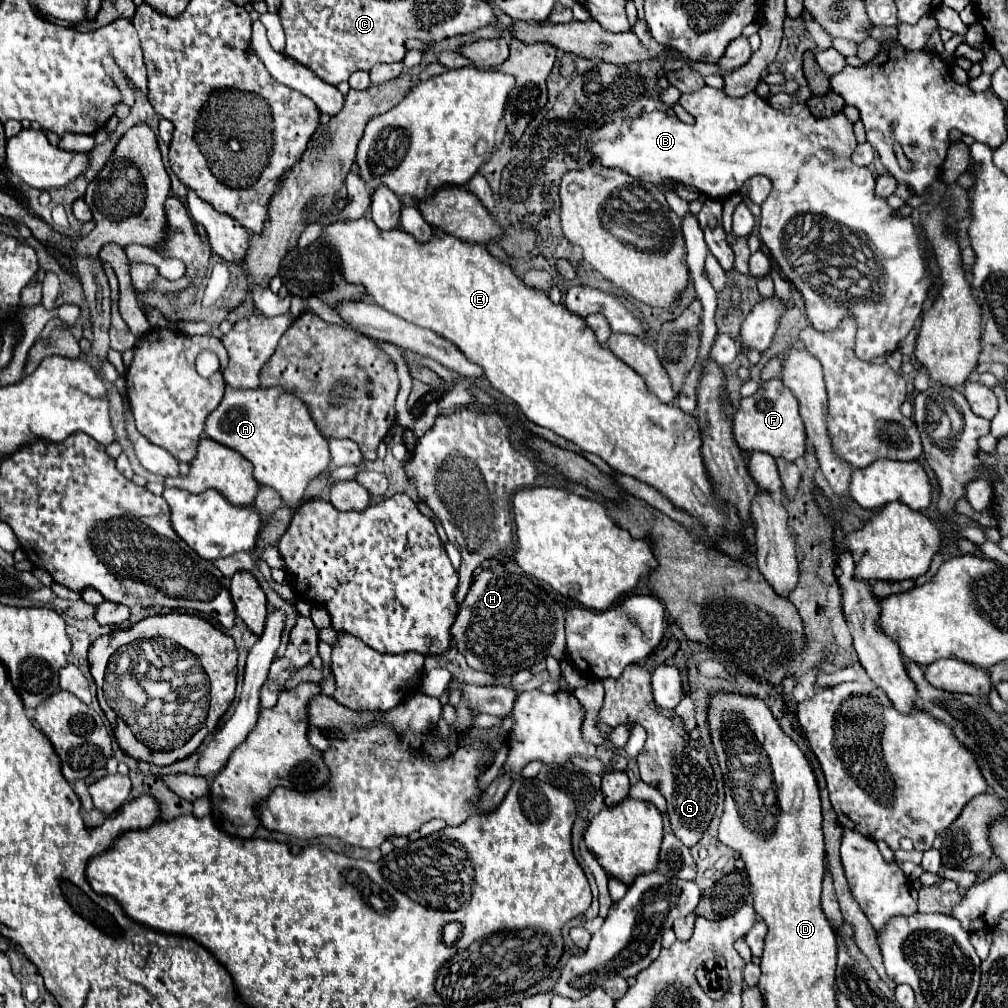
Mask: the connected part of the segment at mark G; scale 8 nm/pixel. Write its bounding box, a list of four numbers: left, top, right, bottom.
[597,664,717,848]

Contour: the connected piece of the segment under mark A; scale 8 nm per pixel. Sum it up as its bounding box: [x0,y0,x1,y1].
[205,386,331,544]

